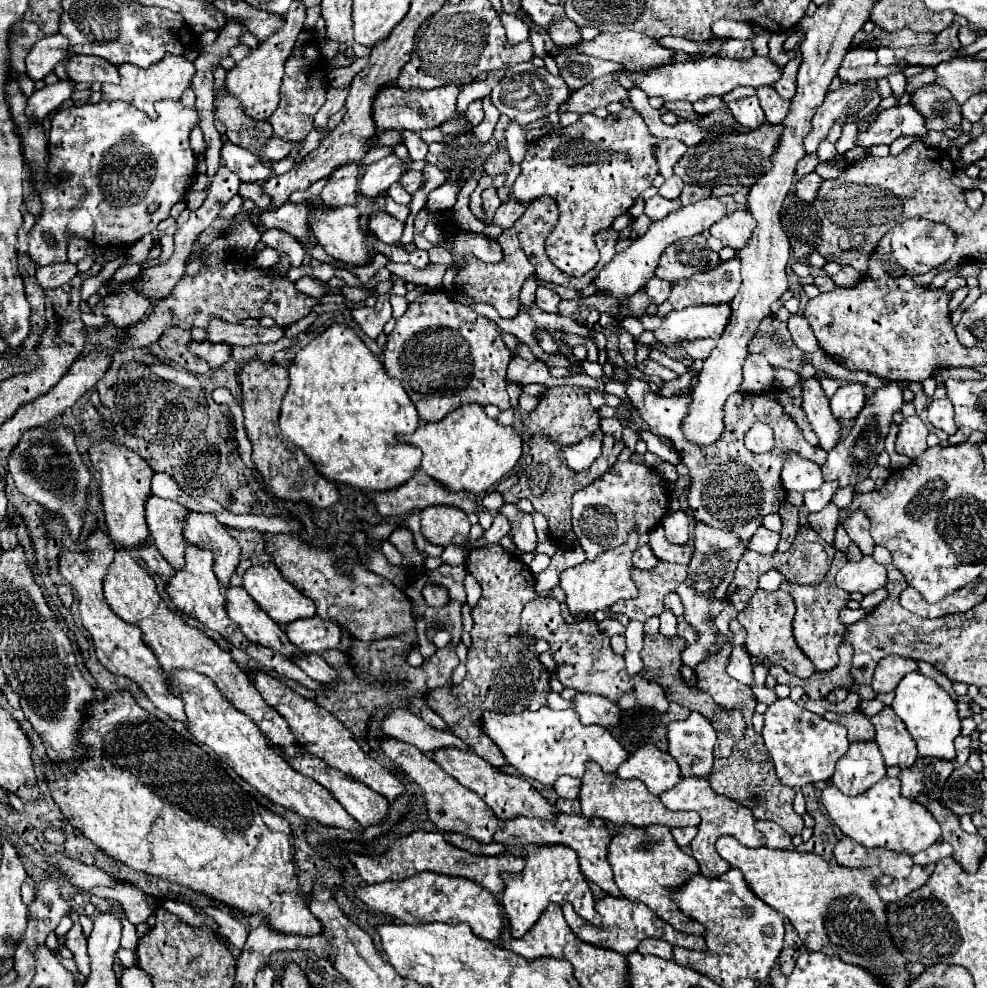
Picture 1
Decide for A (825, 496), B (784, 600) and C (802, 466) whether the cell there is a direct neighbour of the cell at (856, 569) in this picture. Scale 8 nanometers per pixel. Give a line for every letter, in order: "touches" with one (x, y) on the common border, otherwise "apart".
A: apart
B: apart
C: apart

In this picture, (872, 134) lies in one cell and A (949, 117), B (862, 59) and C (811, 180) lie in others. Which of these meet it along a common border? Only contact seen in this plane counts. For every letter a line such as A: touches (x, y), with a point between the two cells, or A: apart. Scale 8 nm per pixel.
A: touches (920, 114)
B: apart
C: apart

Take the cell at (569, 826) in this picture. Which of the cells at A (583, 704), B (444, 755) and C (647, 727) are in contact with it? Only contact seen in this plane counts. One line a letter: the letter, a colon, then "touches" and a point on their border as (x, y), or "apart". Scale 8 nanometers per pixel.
A: apart
B: touches (528, 817)
C: apart

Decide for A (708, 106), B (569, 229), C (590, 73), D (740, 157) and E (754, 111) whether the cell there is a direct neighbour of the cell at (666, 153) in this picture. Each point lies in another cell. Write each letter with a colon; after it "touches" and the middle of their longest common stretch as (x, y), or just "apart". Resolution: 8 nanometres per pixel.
A: apart
B: touches (655, 156)
C: apart
D: touches (678, 159)
E: apart

